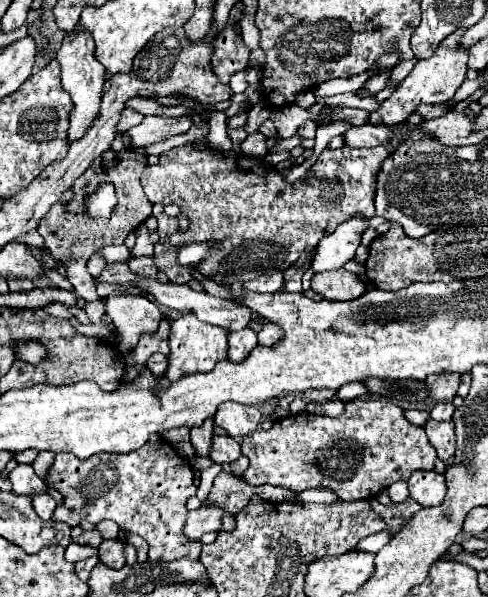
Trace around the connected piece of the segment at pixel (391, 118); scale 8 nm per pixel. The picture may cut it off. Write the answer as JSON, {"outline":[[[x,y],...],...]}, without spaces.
{"outline":[[[457,29],[455,33],[451,33],[447,39],[441,41],[441,45],[435,49],[435,53],[429,59],[417,61],[413,71],[397,85],[397,89],[393,91],[393,95],[381,103],[381,107],[373,113],[369,113],[369,123],[375,125],[401,125],[407,121],[407,117],[421,105],[421,103],[447,103],[455,91],[461,87],[465,73],[467,73],[467,59],[469,59],[469,51],[467,49],[459,49],[459,39],[465,31]]]}

